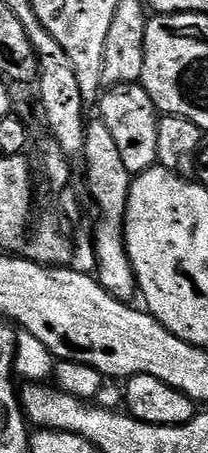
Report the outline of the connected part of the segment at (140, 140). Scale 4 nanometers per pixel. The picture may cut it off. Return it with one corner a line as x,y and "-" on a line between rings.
127,83
121,87
109,87
99,96
99,107
98,118
114,136
118,154
122,156
128,172
135,177
157,166
162,119
144,86
140,83

